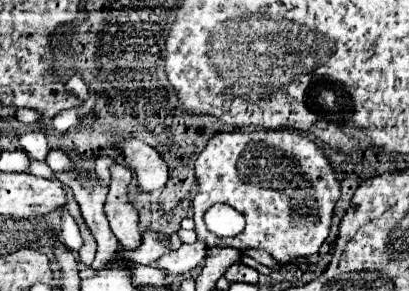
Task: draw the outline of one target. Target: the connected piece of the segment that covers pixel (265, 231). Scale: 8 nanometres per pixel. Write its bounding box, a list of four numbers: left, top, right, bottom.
[192,129,340,263]

